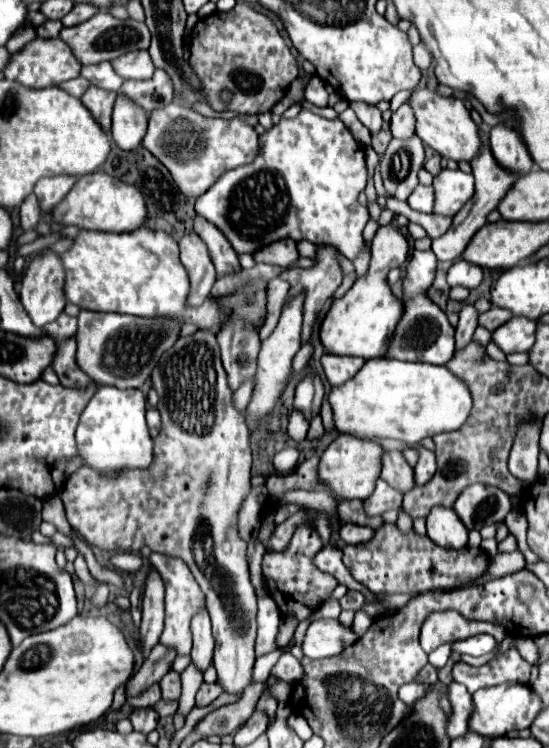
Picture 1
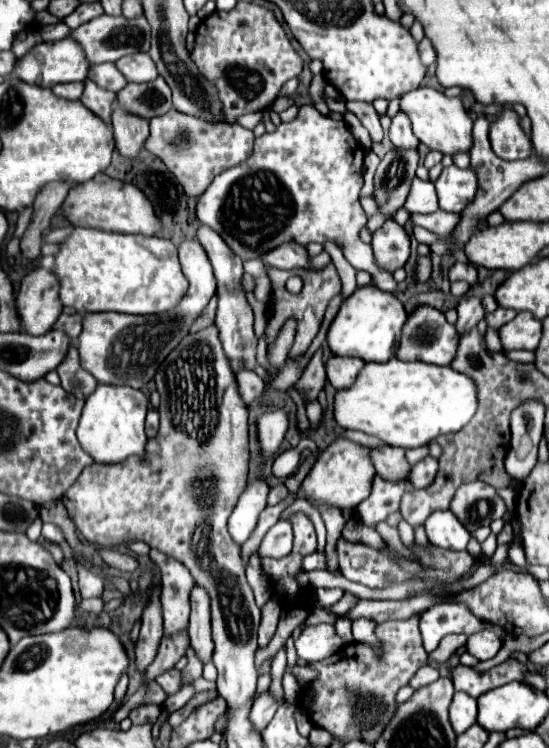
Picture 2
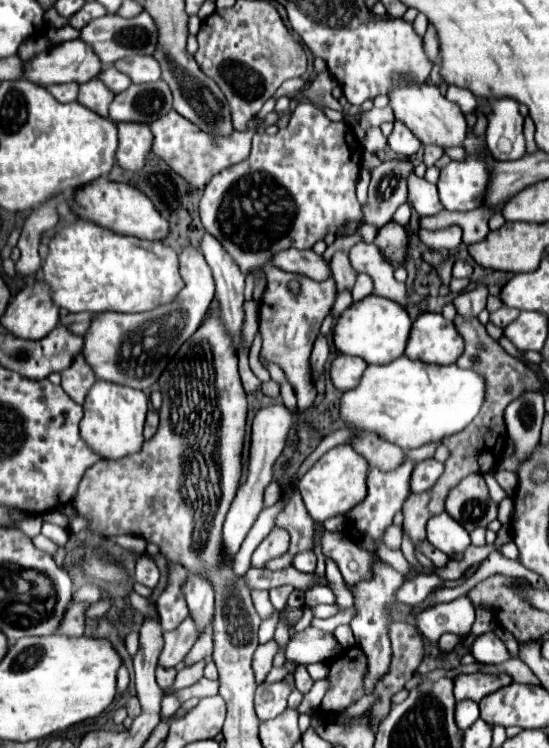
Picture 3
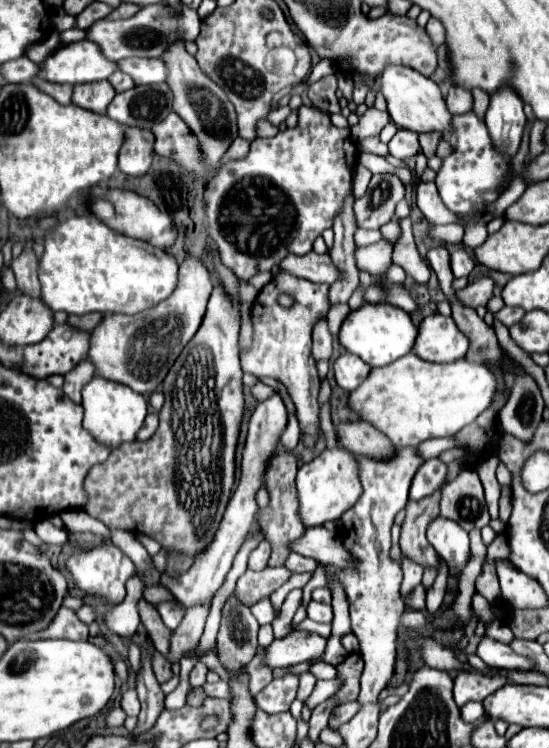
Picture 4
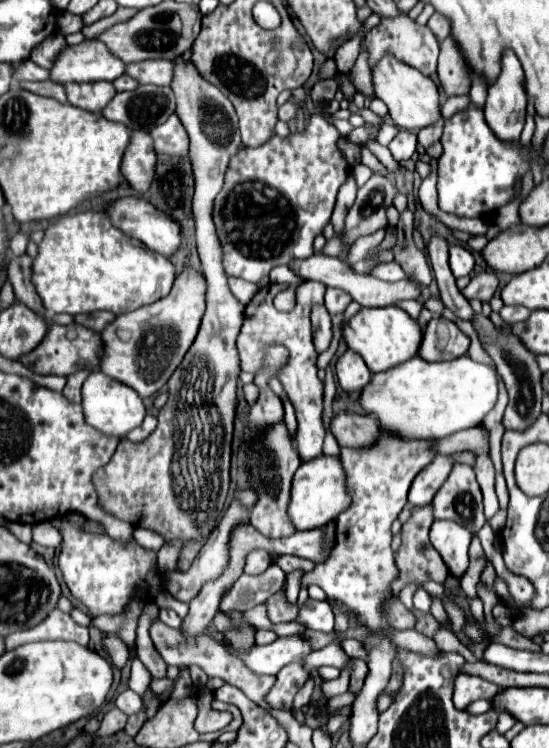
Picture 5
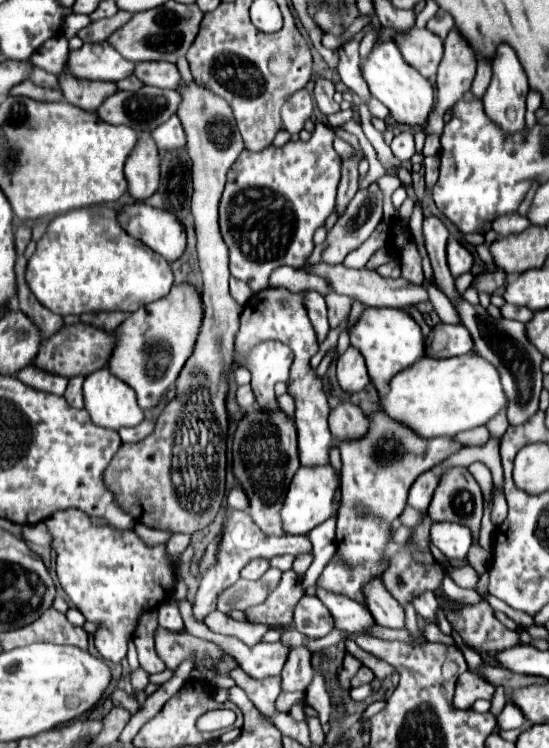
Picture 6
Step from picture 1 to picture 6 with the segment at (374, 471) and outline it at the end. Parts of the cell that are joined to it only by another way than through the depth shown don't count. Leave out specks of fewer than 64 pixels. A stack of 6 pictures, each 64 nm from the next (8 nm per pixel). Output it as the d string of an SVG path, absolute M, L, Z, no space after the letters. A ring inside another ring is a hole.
M300 466L300 470L296 472L296 476L288 488L284 506L280 510L284 534L292 534L292 536L308 534L312 528L320 526L326 518L330 518L336 512L336 504L334 504L336 486L338 486L338 478L336 478L336 472L332 466L322 466L322 468Z

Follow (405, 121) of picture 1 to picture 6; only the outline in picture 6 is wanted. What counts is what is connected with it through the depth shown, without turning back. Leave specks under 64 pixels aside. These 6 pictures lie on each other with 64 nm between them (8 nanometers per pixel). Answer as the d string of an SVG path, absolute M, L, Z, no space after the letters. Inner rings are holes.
M402 132L398 136L394 136L392 144L390 144L394 156L400 160L400 162L408 162L412 156L414 156L414 136L412 132Z

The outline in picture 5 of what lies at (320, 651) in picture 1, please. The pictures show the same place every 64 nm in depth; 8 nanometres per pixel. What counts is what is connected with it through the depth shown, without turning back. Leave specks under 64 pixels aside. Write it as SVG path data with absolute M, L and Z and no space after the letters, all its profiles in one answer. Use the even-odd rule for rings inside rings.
M296 634L296 636L278 638L276 642L272 642L268 646L254 646L248 652L234 650L234 656L238 656L256 674L276 676L286 664L290 664L294 658L298 658L302 654L302 650L312 652L310 644Z

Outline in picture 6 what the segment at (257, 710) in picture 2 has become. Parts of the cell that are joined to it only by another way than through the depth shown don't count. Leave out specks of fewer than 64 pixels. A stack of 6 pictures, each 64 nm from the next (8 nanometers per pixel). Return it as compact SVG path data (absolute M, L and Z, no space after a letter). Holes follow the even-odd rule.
M306 644L290 650L284 670L282 670L282 690L284 692L294 692L294 690L304 692L308 688L312 680L310 660L312 660L312 652Z

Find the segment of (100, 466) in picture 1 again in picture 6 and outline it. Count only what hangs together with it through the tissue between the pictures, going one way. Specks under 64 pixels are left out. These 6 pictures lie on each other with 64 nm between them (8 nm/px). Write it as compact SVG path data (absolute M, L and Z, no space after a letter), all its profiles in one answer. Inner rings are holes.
M108 368L96 370L86 378L84 402L92 422L104 428L138 426L144 420L144 412L136 404L136 392Z

